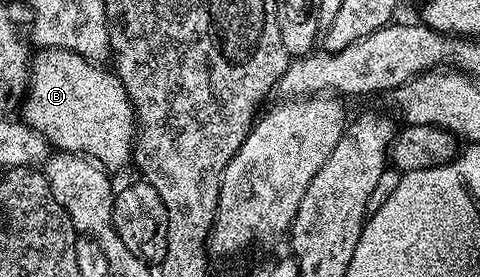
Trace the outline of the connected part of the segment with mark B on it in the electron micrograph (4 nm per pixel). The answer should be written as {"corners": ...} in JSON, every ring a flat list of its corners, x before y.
{"corners":[[45,48,36,53,36,56,34,53,29,60,29,75,25,81,27,105,23,108,23,116,21,115,22,123,41,133,56,149,90,156,108,170,130,165,133,160,137,125,131,100,118,75,110,71,107,73,103,66,81,58,69,50]]}

